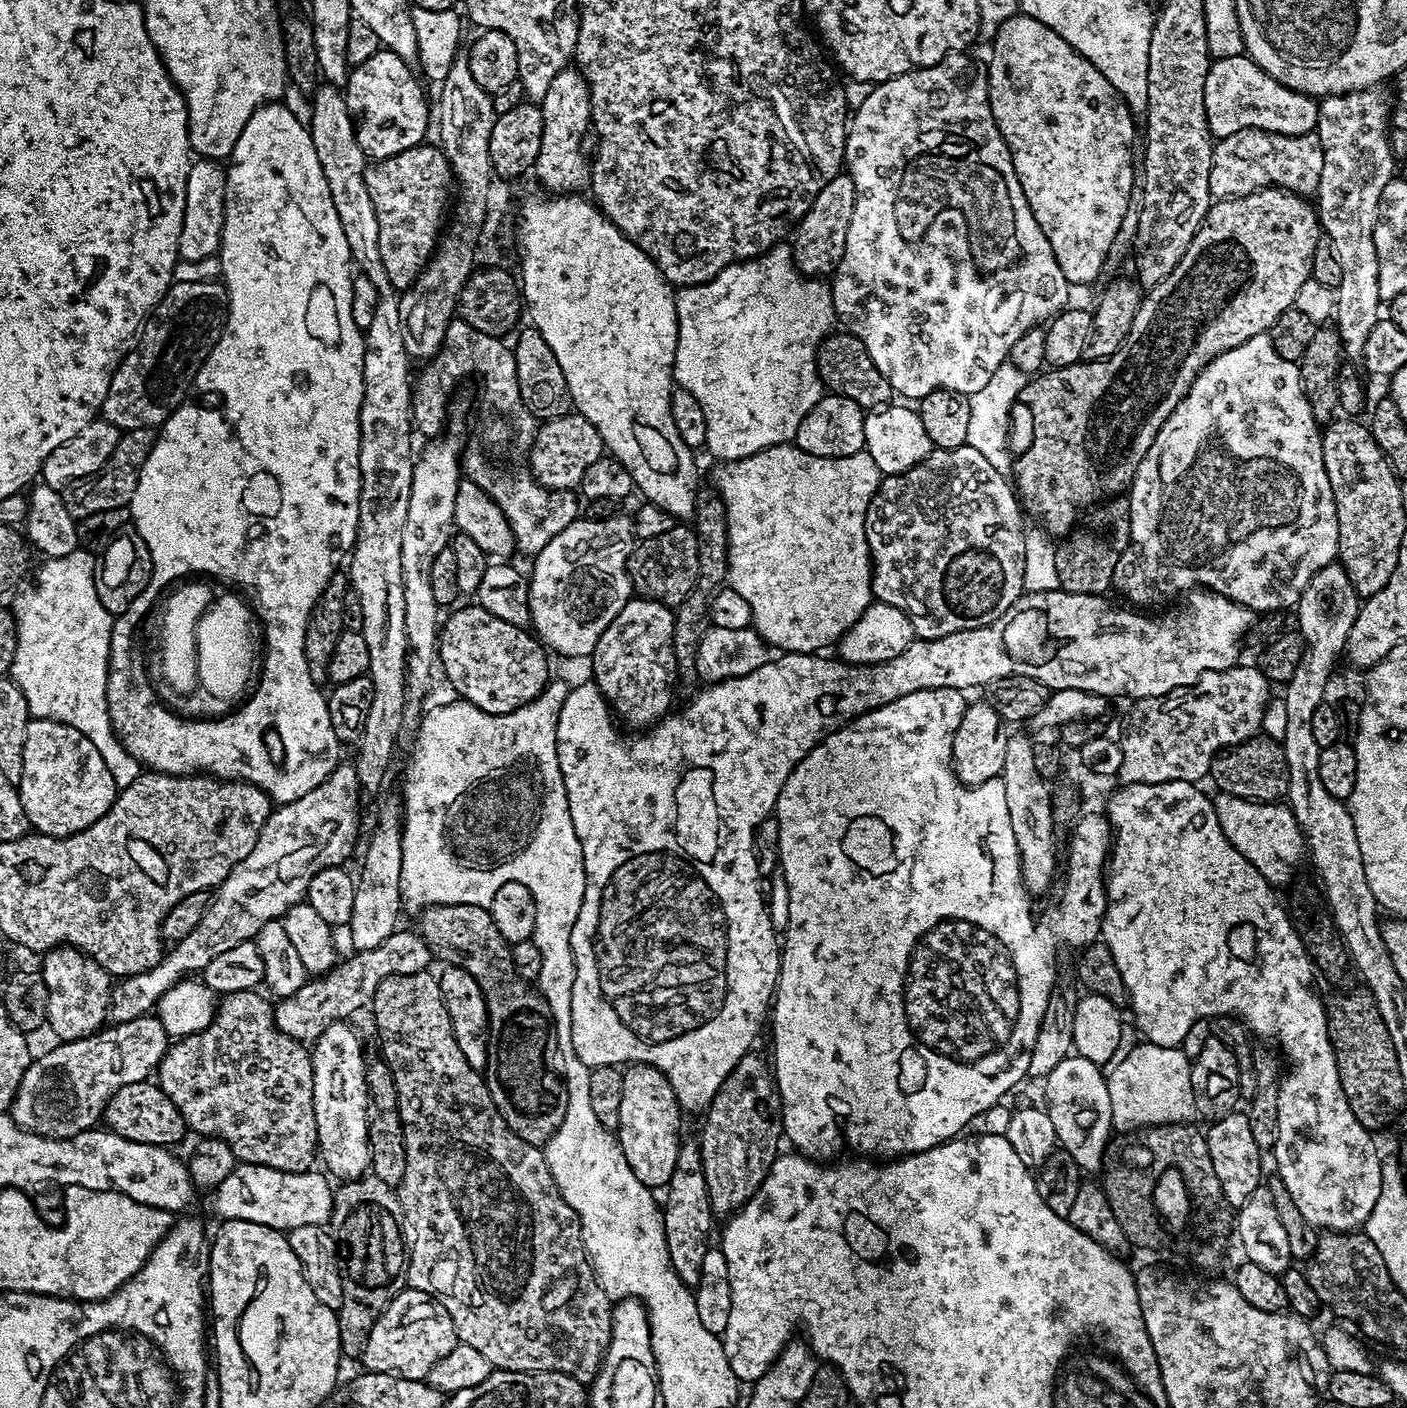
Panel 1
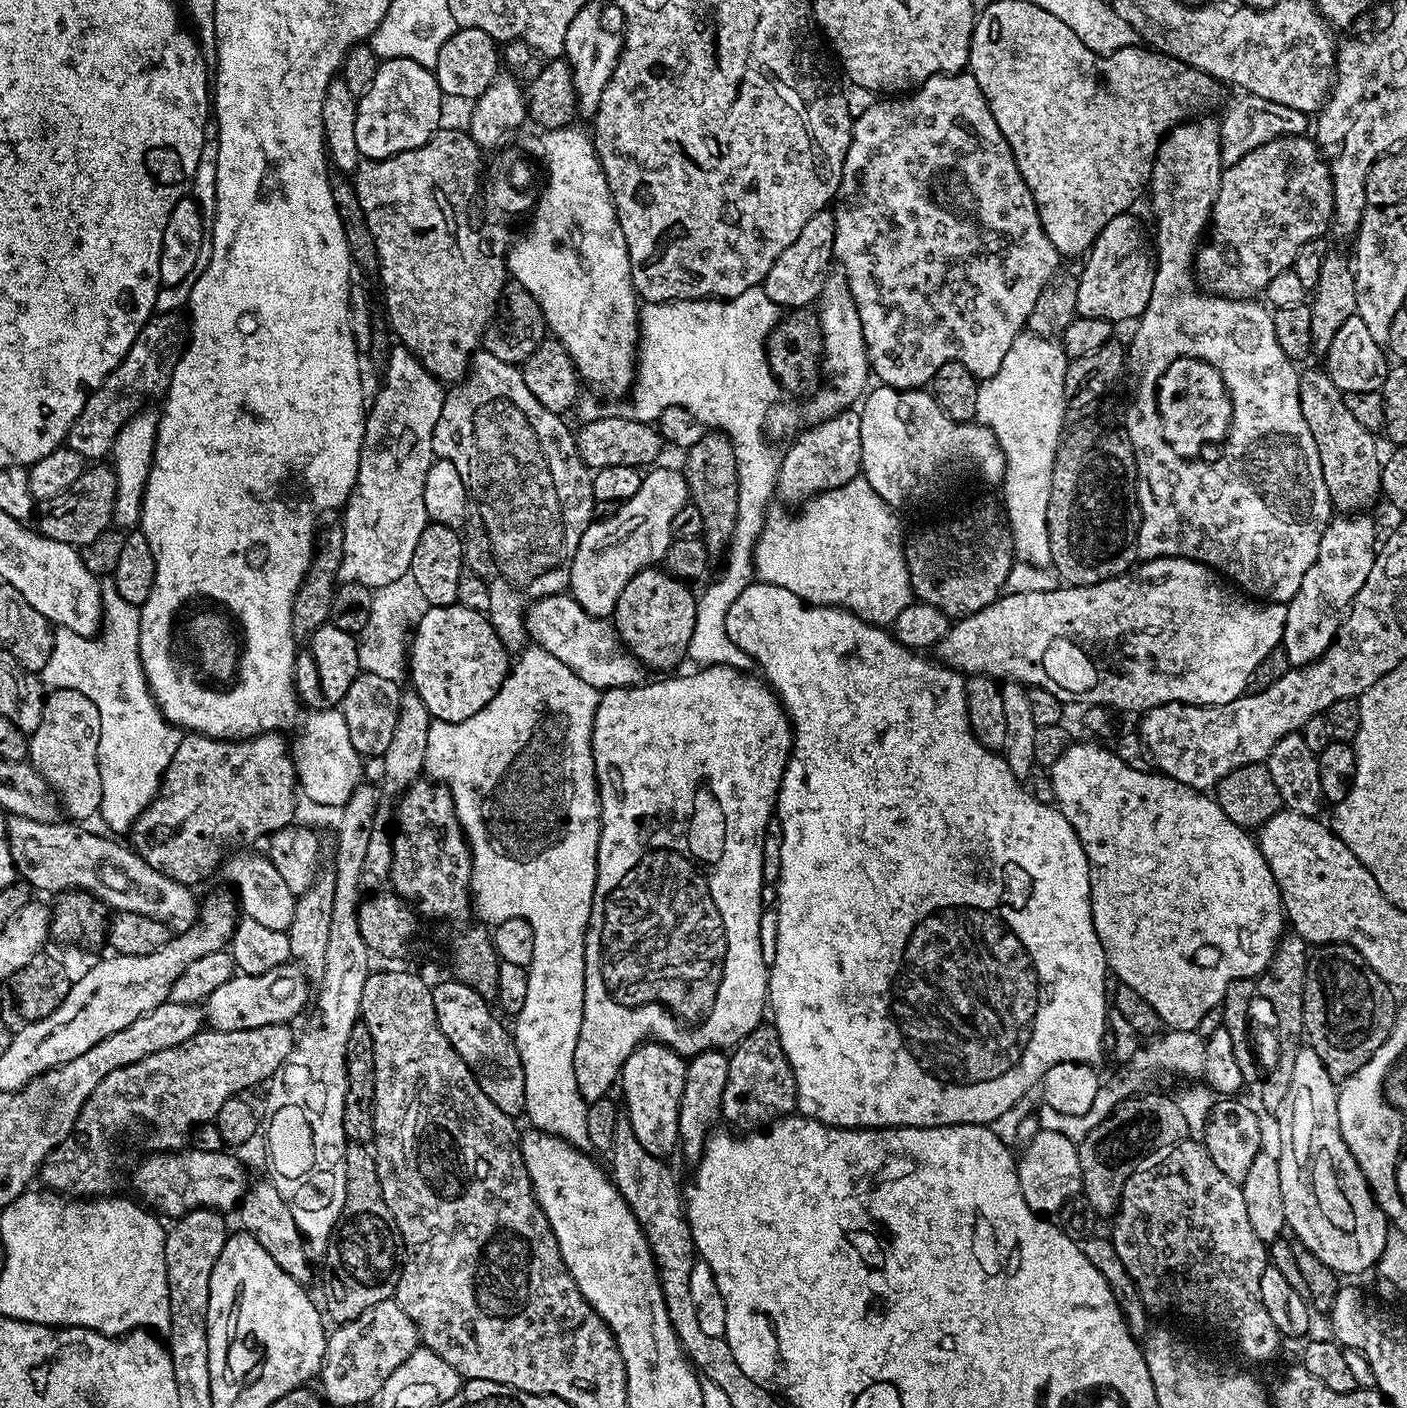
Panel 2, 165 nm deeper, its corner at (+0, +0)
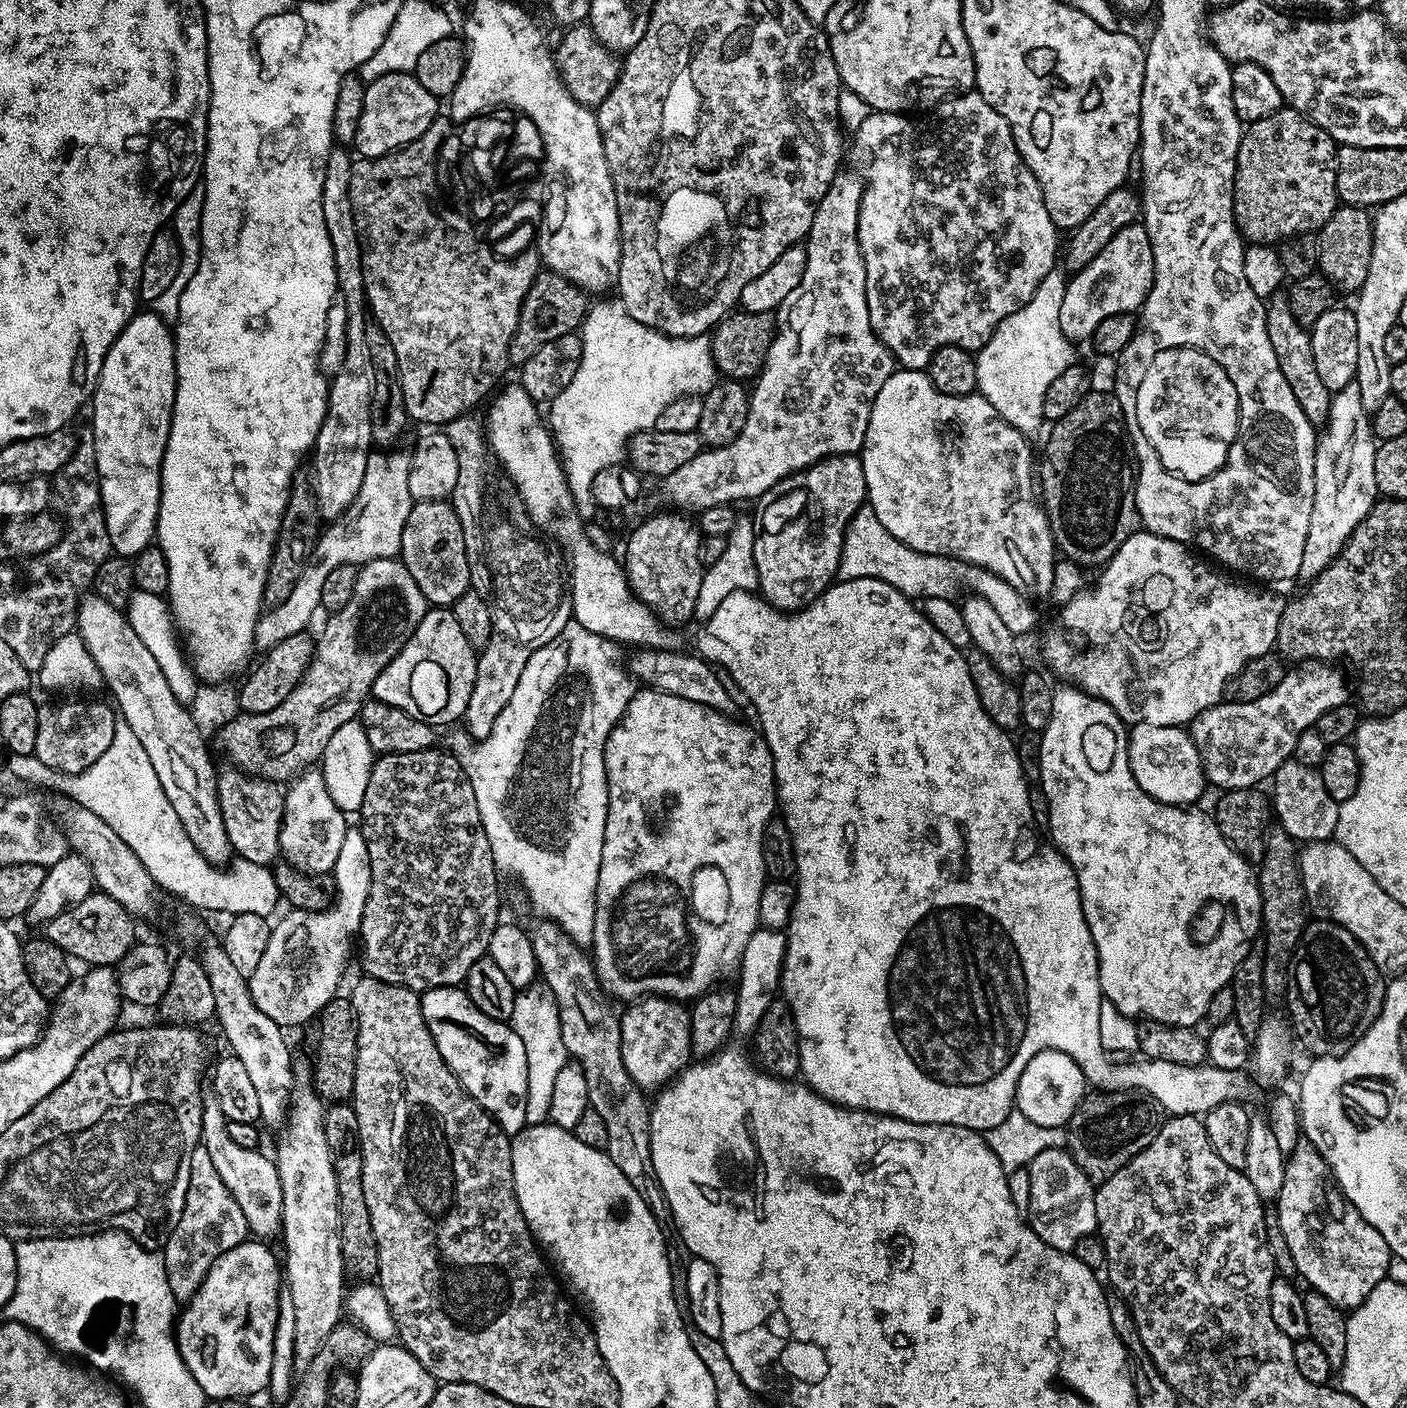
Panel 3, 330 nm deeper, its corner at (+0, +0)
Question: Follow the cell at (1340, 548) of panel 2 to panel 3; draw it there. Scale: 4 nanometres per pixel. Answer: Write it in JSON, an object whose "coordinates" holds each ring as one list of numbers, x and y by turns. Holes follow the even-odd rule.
{"coordinates":[[1356,383,1335,393,1328,418,1319,433,1314,454,1314,510,1310,510,1310,530,1306,550,1302,550,1300,576,1315,578,1330,566,1356,527,1376,505,1374,458,1378,441,1372,435,1370,414,1362,406]]}

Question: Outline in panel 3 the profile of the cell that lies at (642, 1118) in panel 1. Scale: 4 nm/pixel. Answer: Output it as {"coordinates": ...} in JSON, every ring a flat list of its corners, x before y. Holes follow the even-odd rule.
{"coordinates":[[649,994,629,1003,620,1016,622,1034,622,1062,638,1087,659,1090,680,1075,690,1063,692,1035,689,1009,681,1001]]}

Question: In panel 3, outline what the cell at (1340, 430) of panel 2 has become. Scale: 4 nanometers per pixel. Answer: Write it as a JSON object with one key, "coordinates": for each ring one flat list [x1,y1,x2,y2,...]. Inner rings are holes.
{"coordinates":[[1277,294,1267,297,1266,334,1270,334,1270,346,1274,346,1278,366,1282,366,1282,374,1286,374,1286,382,1290,382,1290,390,1294,390,1294,398,1298,398,1306,418,1313,426,1323,425,1328,418,1333,393,1329,392,1322,378,1318,378,1318,372,1314,370,1312,337,1309,329,1299,324,1294,314,1290,314,1287,295]]}

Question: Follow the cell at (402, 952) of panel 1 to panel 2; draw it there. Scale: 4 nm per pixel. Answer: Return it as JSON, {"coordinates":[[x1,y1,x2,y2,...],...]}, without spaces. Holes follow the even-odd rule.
{"coordinates":[[271,1024,229,1032,201,1030,186,1038,186,1042,178,1042,178,1046,163,1048,138,1062,110,1070,82,1106,72,1135,52,1149,41,1164,38,1176,41,1181,44,1179,43,1187,69,1198,103,1198,115,1193,120,1184,120,1171,127,1164,135,1165,142,1154,183,1149,193,1129,211,1121,222,1110,222,1102,243,1093,243,1088,271,1080,292,1052,294,1032,292,1036,290,1029,288,1024]]}

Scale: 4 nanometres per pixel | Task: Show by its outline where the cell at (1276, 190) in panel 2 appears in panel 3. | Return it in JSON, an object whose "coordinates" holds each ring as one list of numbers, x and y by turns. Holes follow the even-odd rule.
{"coordinates":[[1283,107,1266,118,1253,120,1243,129,1236,159,1234,178,1234,214,1241,236,1254,244,1271,244,1283,241,1302,232,1319,233,1320,228,1334,214,1338,206,1336,194,1337,143,1326,130,1297,112]]}

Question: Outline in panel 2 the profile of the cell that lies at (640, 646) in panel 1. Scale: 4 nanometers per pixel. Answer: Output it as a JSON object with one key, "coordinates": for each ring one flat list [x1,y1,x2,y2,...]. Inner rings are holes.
{"coordinates":[[660,566,646,567,638,574,634,574,634,578,630,578,630,582,626,582,626,590,622,590,622,594,616,603,614,627,620,636,620,640,624,643,624,647,644,665,645,669,657,668,660,671,657,673,668,674,679,669,676,667,680,663,685,663,688,655,687,646,690,644,690,636,694,629,697,601,694,592,692,594,688,588,691,587,685,581,672,576]]}

